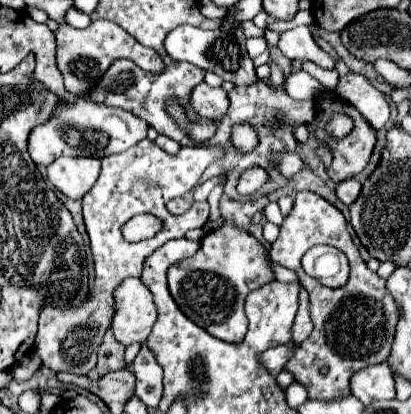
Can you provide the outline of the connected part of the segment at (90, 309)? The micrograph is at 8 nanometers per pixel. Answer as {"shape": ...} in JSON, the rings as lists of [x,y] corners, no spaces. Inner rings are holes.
{"shape":[[[144,139],[130,151],[108,155],[102,159],[102,173],[94,187],[82,197],[84,223],[90,231],[90,247],[94,257],[94,287],[78,307],[54,307],[44,305],[38,321],[38,335],[34,351],[42,357],[42,363],[54,371],[68,371],[88,375],[96,367],[96,351],[104,339],[104,333],[112,325],[116,311],[114,291],[126,277],[140,277],[144,261],[160,245],[170,239],[184,237],[190,229],[200,229],[208,221],[208,203],[194,203],[186,213],[172,215],[166,209],[166,201],[182,195],[182,191],[194,189],[204,169],[220,151],[208,145],[182,147],[178,157],[164,153],[154,141]],[[150,213],[162,219],[162,229],[146,241],[130,243],[122,235],[122,225],[134,215]]]}

